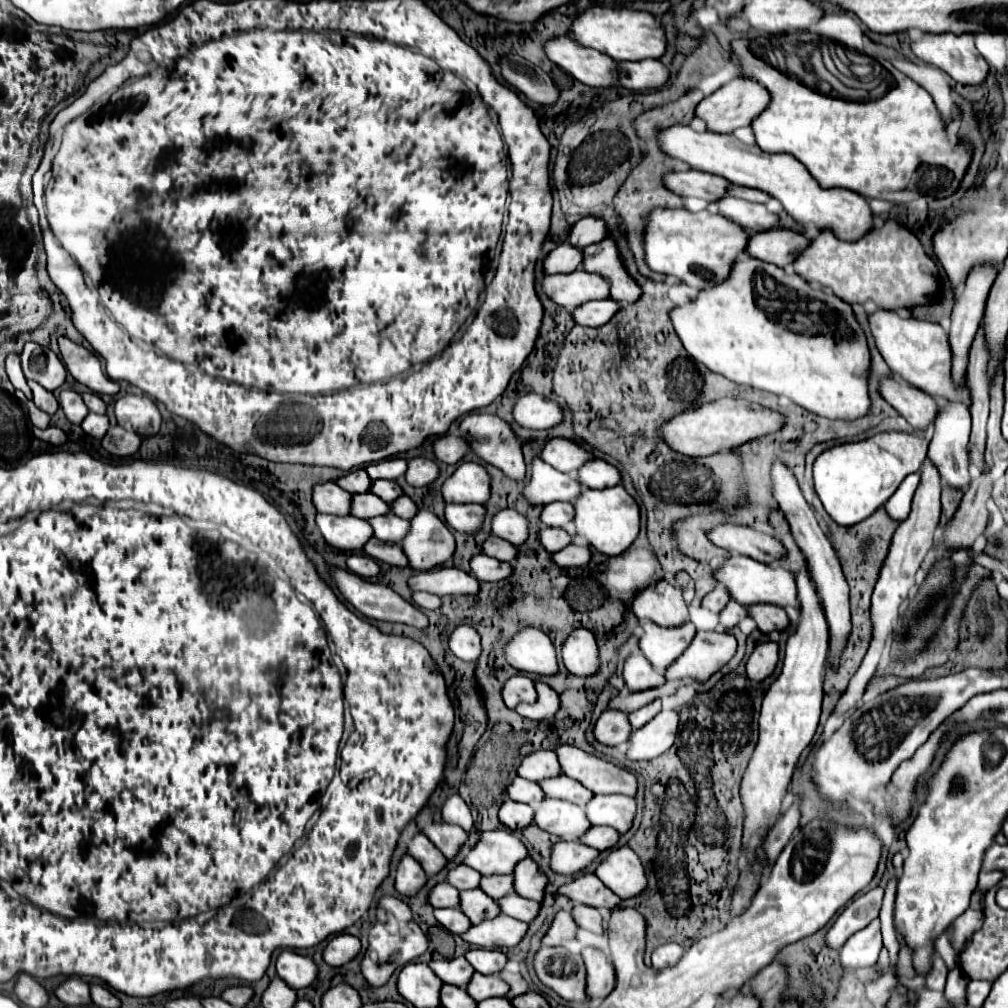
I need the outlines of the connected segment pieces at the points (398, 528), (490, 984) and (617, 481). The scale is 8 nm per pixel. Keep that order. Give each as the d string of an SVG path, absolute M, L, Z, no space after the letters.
M395 514L381 516L381 518L371 518L369 524L373 526L375 538L379 538L383 542L395 542L395 544L399 544L401 538L405 538L405 534L409 532L409 520L397 518Z
M475 974L471 978L471 982L467 984L469 996L475 998L477 1002L485 1000L485 998L493 998L493 996L507 996L509 992L509 984L503 982L497 974L495 976L485 976L485 974Z
M593 460L587 462L581 470L579 470L579 482L585 484L587 488L611 488L611 486L621 486L623 484L623 476L621 472L605 462L605 460Z

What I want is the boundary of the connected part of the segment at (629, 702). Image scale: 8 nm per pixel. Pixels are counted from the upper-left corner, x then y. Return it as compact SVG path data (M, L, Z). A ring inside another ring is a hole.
M667 682L665 686L661 688L653 688L653 690L647 690L647 692L629 692L629 694L619 694L617 698L613 698L609 702L609 708L625 708L625 712L633 712L645 704L649 704L653 698L661 698L665 694L673 694L675 690L679 688L679 684L673 684L673 682Z

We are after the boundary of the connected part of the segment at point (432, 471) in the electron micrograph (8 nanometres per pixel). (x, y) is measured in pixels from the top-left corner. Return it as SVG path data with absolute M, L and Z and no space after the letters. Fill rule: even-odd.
M415 458L409 462L409 470L407 470L405 478L411 486L427 486L427 484L433 484L439 478L439 474L441 474L441 470L435 460Z

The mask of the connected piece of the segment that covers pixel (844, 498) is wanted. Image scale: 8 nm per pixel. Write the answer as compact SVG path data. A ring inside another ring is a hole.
M885 432L857 444L841 444L825 450L815 460L815 492L837 524L853 526L879 510L895 494L903 478L921 470L925 458L927 440L915 434Z

